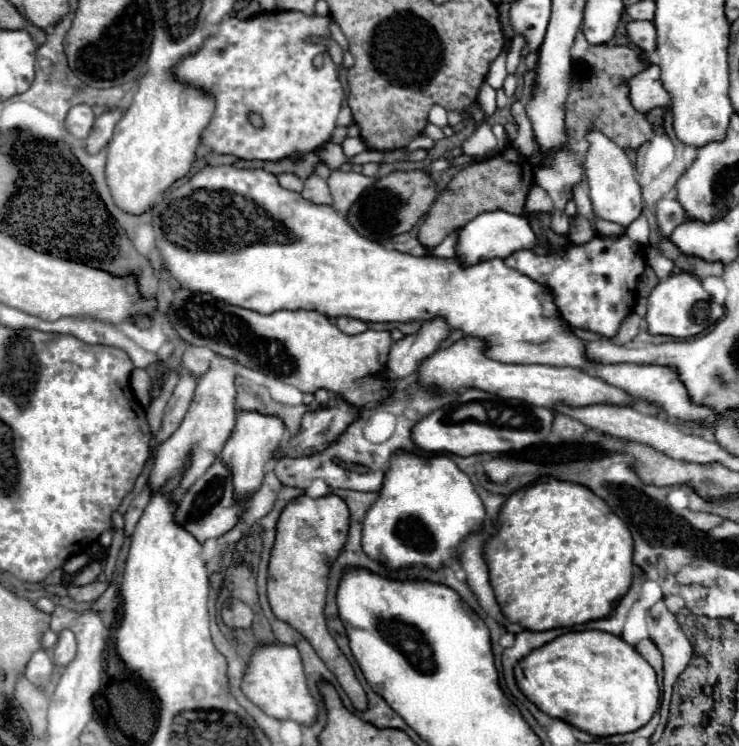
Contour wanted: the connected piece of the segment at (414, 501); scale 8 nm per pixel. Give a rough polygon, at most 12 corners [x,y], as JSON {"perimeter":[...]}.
{"perimeter":[[397,450],[363,520],[387,568],[447,566],[481,528],[469,476]]}

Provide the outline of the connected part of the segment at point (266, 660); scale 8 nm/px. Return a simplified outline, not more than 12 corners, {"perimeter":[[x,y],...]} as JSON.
{"perimeter":[[257,644],[241,690],[267,716],[313,724],[295,646]]}

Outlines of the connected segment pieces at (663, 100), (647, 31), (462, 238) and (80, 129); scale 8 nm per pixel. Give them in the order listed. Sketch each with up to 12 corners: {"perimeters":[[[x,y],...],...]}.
{"perimeters":[[[659,66],[631,78],[629,98],[639,112],[671,104]],[[629,22],[627,38],[645,52],[657,48],[651,22]],[[485,212],[459,230],[463,264],[539,242],[525,214]],[[87,104],[69,110],[65,126],[87,138],[95,114]]]}

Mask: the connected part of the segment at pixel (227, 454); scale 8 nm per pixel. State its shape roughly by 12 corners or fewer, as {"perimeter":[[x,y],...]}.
{"perimeter":[[239,410],[221,458],[237,498],[263,482],[287,440],[279,416]]}

